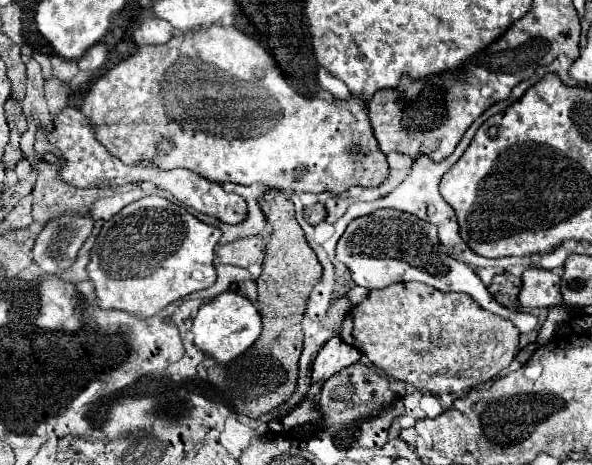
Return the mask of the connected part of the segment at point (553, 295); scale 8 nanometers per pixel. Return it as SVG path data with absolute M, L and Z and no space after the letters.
M529 268L521 276L521 298L519 302L529 308L551 308L561 304L561 278L555 276L551 270L543 268Z

